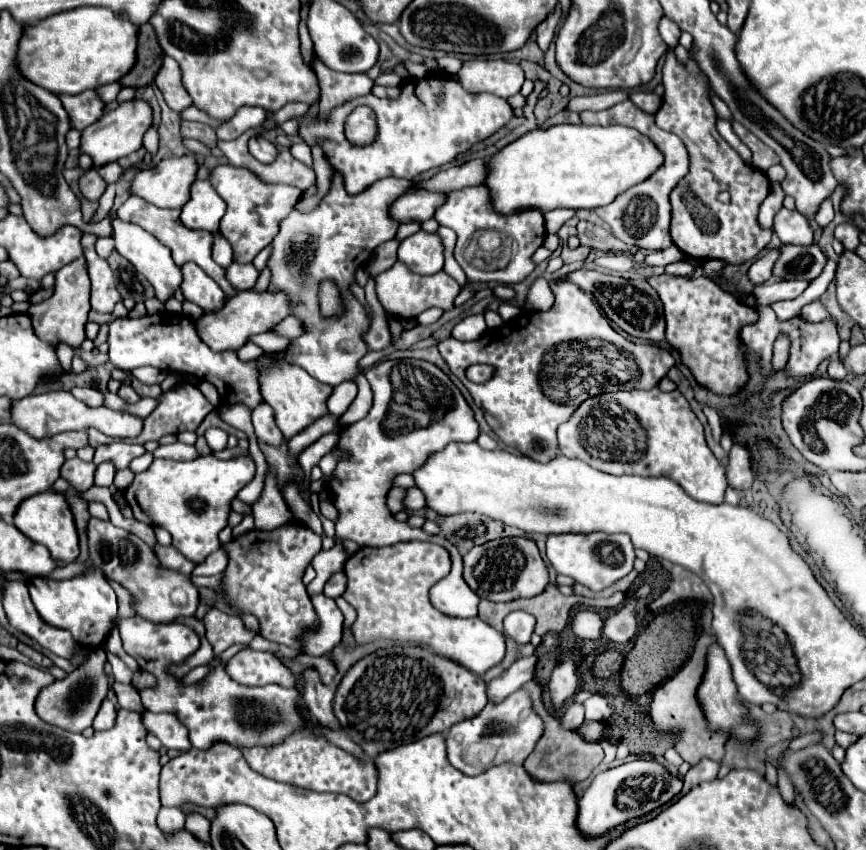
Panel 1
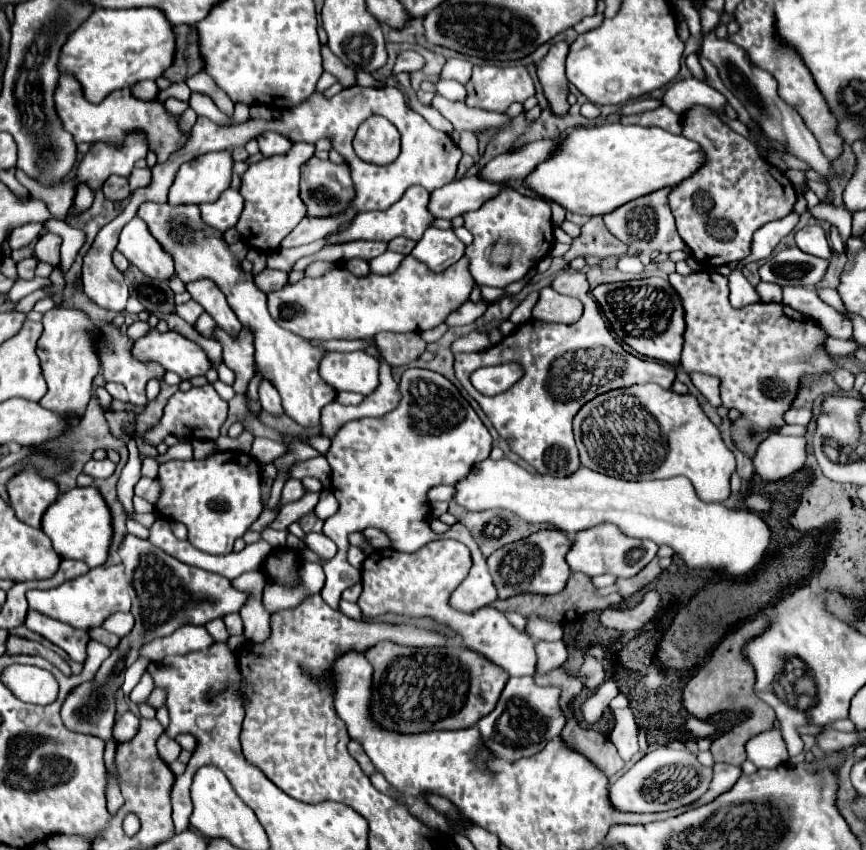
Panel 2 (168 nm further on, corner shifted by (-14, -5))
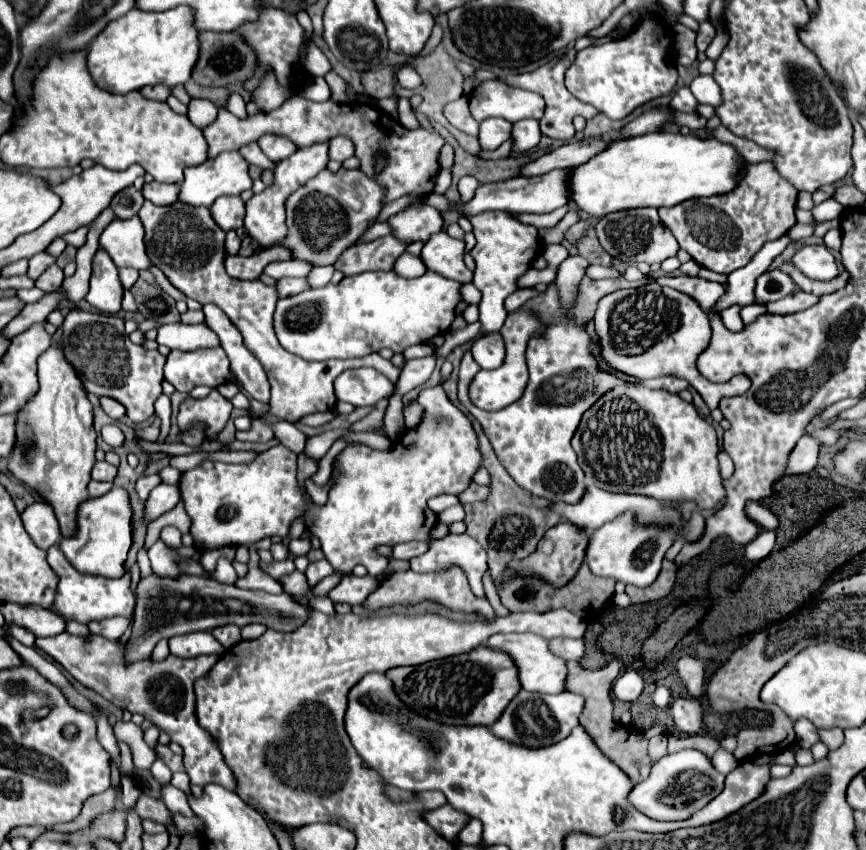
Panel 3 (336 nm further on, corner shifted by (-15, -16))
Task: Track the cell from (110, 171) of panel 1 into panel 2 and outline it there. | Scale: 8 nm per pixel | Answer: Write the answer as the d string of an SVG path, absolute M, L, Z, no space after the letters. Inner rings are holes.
M133 169L133 173L129 175L129 185L131 189L141 189L141 187L147 187L151 183L151 169Z

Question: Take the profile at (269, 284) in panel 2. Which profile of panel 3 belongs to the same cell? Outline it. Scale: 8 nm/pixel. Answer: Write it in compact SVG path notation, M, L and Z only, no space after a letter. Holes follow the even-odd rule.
M282 278L276 282L276 290L278 290L278 298L288 298L294 294L300 294L302 290L306 290L306 278Z

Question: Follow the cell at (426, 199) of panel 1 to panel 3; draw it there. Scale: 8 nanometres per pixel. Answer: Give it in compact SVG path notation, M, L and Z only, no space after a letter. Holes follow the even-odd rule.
M552 170L550 174L542 174L542 176L532 176L532 178L510 178L504 182L492 182L492 184L480 184L474 192L474 198L470 202L450 202L444 194L430 194L426 198L426 202L436 208L438 212L458 212L460 216L472 218L480 212L490 212L490 210L504 210L504 212L512 212L512 214L546 214L552 212L556 208L562 208L564 204L568 204L568 172L570 170Z

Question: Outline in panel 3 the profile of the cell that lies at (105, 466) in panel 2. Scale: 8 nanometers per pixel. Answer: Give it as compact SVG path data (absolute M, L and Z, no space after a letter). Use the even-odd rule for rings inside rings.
M96 462L92 468L92 480L98 482L112 482L116 476L116 466L108 464L108 462Z

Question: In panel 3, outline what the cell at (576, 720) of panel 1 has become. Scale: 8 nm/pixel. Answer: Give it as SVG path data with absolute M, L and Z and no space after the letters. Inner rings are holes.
M632 670L632 672L622 674L622 676L616 680L616 684L614 684L612 690L614 690L614 696L616 696L618 700L622 700L622 702L632 702L632 700L636 700L636 698L640 696L642 688L644 688L642 676Z

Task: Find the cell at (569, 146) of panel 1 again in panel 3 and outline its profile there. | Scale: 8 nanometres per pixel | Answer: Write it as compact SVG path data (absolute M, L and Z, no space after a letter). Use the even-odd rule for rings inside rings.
M652 132L616 140L588 162L572 168L568 192L576 208L594 218L630 208L676 206L688 198L734 190L740 182L740 164L738 152L716 138L700 140L694 134Z

